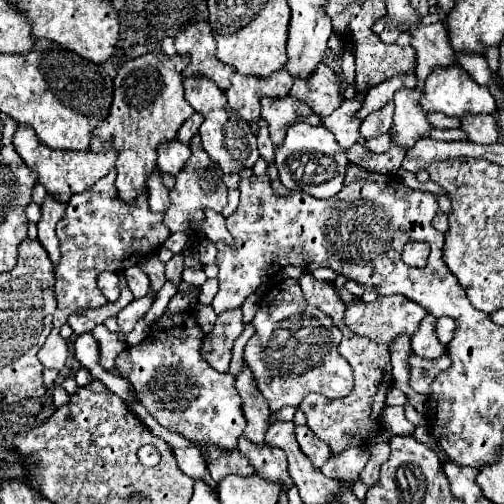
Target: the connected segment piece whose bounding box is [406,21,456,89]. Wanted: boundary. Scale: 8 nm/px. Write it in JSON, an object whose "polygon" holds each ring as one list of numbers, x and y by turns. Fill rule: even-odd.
{"polygon":[[442,21,434,25,416,25,406,27,412,33,412,47,416,49,416,89,424,87,424,79,432,69,438,67,456,67,456,55,448,45,448,31]]}

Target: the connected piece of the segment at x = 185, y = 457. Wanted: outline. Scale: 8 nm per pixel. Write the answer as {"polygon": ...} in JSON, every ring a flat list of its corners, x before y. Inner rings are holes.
{"polygon":[[188,447,188,449,174,449,178,467,192,479,204,479,208,485,216,485,216,481,212,481,206,465,204,465,204,457,196,447]]}

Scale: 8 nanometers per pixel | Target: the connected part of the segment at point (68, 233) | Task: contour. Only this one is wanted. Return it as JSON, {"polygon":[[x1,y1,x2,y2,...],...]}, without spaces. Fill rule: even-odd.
{"polygon":[[116,169,102,177,92,189,72,197,62,221,56,225,62,253,56,269,58,307,54,313,54,329,38,351,38,359,46,369,62,369,68,359,68,345,60,337,60,327,66,323,68,315,84,307,102,307,108,303,108,299,98,291,96,277,102,271,124,271,130,261,136,261,160,249,170,235,168,227,162,223,162,215,148,209,146,195,138,199,138,205,124,205,116,195,114,181]]}

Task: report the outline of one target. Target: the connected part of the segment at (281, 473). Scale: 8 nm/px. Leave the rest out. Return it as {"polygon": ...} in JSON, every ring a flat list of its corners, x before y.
{"polygon":[[240,437,238,441,238,451,244,453,244,457,248,457,250,465,254,467,254,471,264,477,266,481,278,481,284,489,290,489,294,485,290,473,288,473,288,463,286,463,286,455,282,449,278,447,270,447,270,445,264,445,264,447,258,447,258,445,252,445,248,439]]}

